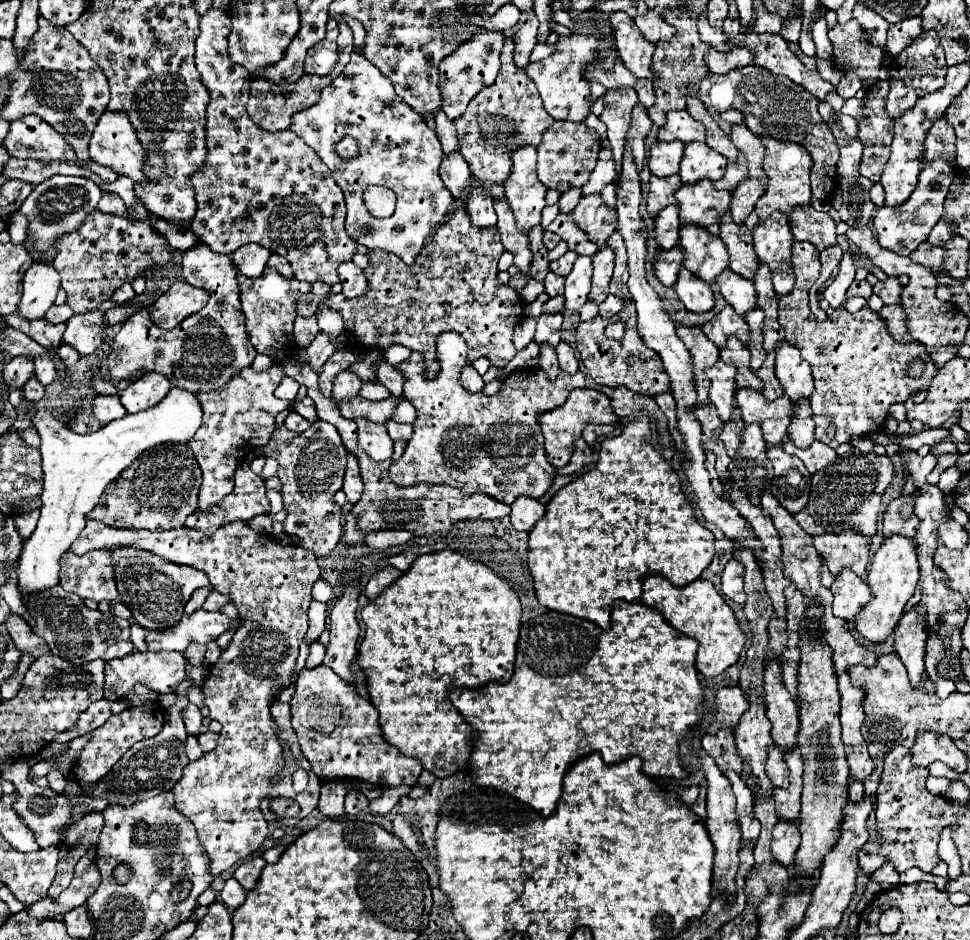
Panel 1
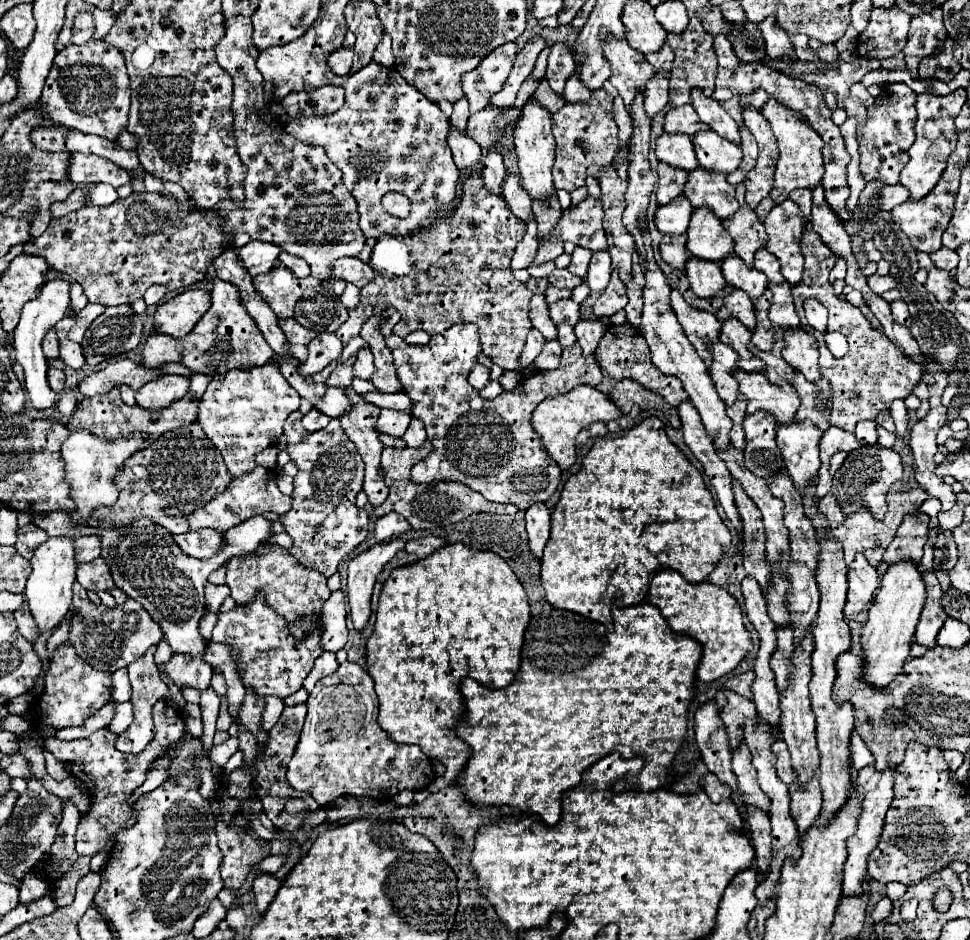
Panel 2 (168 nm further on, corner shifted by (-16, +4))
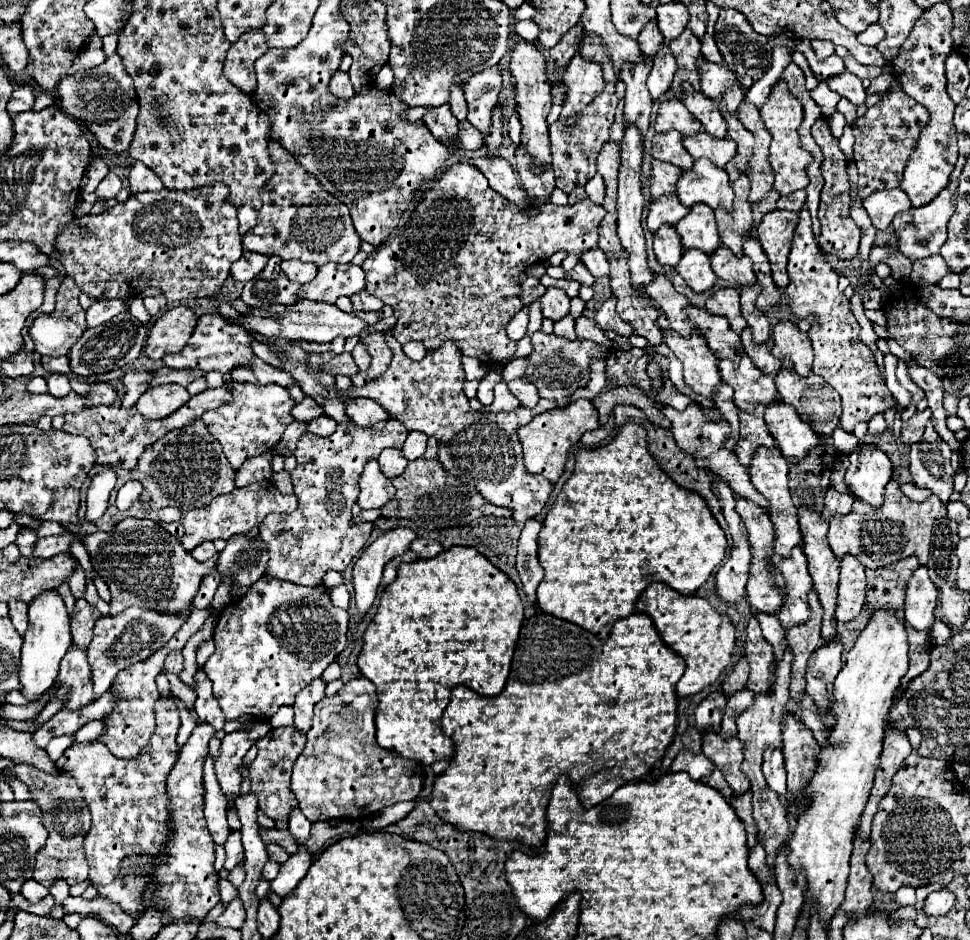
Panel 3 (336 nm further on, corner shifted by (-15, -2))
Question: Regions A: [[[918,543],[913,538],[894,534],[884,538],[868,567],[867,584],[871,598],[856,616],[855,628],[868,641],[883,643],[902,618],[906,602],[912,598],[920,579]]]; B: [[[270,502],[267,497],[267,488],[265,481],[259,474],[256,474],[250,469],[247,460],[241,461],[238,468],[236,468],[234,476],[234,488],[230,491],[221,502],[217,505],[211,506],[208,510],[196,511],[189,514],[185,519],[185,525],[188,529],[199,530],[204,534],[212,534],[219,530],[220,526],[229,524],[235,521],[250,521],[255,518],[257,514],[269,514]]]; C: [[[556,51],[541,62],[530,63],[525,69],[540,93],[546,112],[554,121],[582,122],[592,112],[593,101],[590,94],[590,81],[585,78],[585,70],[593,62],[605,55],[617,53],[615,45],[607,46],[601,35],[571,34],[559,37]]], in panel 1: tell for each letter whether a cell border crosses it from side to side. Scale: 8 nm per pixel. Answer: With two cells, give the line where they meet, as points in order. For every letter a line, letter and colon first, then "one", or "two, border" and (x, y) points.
A: one
B: one
C: one

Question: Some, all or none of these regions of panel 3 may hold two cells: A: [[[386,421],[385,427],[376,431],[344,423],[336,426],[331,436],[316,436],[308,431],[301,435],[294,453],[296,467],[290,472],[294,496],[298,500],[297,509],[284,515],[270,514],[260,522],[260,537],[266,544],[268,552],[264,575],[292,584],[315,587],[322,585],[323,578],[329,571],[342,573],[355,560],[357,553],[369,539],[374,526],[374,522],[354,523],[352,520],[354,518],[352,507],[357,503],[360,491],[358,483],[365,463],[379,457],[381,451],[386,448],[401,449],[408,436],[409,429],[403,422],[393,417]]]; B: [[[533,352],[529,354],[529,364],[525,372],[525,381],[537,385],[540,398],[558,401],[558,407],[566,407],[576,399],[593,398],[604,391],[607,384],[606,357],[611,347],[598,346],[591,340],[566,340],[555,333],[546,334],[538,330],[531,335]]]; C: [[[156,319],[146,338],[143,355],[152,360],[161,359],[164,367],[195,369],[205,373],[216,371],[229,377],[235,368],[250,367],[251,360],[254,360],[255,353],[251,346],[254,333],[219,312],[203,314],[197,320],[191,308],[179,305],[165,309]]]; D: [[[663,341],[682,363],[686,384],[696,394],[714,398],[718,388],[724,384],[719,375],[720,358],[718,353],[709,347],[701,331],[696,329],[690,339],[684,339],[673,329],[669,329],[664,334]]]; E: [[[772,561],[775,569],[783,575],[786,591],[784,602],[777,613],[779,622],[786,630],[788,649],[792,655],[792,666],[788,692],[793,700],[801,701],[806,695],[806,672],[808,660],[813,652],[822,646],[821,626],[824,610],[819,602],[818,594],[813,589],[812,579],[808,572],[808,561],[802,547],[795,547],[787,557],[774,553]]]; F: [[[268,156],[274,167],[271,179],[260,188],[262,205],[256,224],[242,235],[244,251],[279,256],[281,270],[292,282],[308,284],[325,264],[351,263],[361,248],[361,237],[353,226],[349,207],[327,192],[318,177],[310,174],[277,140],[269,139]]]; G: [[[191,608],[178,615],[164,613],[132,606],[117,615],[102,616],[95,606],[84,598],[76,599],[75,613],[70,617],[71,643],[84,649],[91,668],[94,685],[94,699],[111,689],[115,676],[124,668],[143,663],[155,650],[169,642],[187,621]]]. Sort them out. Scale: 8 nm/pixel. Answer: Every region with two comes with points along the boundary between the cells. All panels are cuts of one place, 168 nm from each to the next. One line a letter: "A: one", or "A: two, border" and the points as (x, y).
A: one
B: two, border (605, 358), (594, 356), (589, 361), (586, 383), (578, 387), (566, 399), (568, 402)
C: two, border (198, 320), (182, 348), (179, 351), (167, 353), (161, 359)
D: one
E: two, border (812, 588), (807, 595), (810, 615), (805, 622), (786, 630)
F: two, border (282, 261), (301, 259), (311, 262), (317, 269)
G: two, border (101, 614), (94, 622), (90, 642), (83, 648)

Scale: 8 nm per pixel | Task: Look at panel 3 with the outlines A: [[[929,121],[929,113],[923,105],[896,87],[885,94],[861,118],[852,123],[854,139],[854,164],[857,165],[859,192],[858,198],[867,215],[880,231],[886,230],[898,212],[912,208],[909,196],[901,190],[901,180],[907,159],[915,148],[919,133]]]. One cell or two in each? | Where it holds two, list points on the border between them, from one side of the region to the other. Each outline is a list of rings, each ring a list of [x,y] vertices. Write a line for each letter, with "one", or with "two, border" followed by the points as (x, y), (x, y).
A: two, border (899, 187), (879, 189), (861, 201)

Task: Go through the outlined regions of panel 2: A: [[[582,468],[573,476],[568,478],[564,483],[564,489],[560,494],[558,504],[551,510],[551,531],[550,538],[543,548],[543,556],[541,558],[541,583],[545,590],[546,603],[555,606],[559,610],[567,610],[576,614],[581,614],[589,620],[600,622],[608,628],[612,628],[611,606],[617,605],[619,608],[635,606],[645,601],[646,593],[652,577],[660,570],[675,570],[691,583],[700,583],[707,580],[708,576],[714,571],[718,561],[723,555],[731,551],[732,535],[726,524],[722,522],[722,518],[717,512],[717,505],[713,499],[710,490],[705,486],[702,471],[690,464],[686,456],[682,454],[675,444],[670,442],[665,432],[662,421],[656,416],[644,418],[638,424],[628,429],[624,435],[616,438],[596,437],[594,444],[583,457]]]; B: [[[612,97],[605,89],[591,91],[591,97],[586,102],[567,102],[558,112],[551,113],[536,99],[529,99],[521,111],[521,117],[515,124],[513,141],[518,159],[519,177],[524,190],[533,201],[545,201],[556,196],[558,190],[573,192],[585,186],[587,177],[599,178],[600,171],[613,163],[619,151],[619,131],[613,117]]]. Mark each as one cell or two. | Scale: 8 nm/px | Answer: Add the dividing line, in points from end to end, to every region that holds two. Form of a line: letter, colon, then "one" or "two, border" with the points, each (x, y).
A: one
B: two, border (551, 113), (550, 127), (555, 144), (551, 173), (556, 191)

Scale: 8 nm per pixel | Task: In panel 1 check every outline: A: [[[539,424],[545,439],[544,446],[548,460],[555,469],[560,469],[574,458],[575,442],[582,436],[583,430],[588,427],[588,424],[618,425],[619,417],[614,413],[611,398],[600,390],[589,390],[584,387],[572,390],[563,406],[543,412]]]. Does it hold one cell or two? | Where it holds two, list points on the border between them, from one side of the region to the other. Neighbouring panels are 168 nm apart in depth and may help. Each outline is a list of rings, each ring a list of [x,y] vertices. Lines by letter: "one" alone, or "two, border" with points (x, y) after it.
A: one

